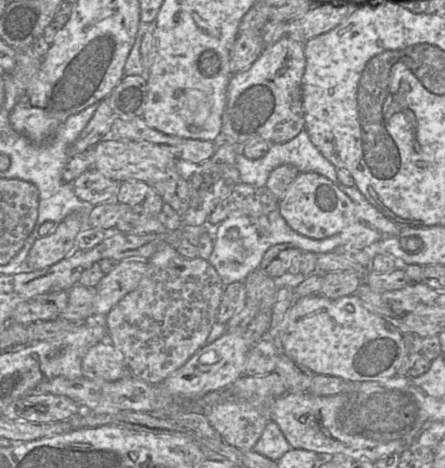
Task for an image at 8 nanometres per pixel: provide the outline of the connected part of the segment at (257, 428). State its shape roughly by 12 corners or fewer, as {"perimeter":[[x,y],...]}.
{"perimeter":[[273,371],[242,376],[203,412],[224,442],[253,450],[287,393]]}

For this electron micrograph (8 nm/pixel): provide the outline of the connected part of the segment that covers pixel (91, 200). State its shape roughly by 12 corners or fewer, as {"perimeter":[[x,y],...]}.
{"perimeter":[[92,168],[77,177],[75,195],[88,206],[115,201],[120,183]]}

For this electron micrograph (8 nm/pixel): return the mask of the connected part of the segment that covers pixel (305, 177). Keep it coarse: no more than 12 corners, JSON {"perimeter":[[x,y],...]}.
{"perimeter":[[299,172],[278,209],[294,231],[334,236],[360,221],[352,199]]}

